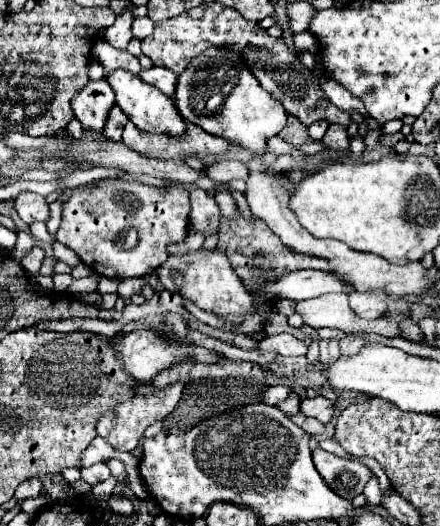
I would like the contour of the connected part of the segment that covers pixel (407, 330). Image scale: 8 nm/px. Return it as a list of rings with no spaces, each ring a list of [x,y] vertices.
[[[403,316],[401,324],[399,324],[399,336],[401,336],[401,338],[407,338],[407,340],[411,340],[411,342],[421,342],[421,340],[423,340],[421,328],[419,328],[413,320],[409,320],[407,316]]]

